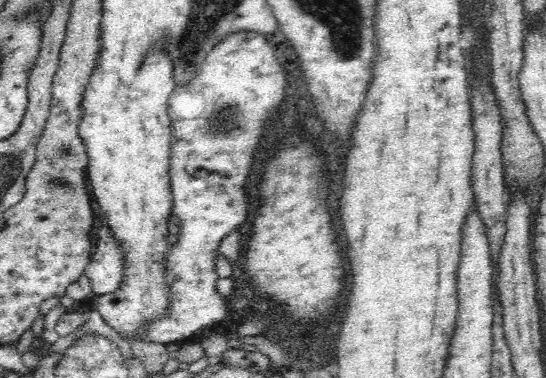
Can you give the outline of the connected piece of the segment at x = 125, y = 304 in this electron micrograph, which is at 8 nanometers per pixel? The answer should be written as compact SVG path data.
M102 41L98 42L98 54L92 70L88 74L88 82L84 86L80 100L80 122L77 124L79 138L83 142L88 155L87 172L93 186L93 200L97 201L99 214L106 220L106 228L112 230L114 238L127 251L127 280L117 292L93 296L93 306L101 314L103 320L115 329L123 338L139 340L136 334L140 326L149 319L154 319L168 306L168 288L164 280L162 262L166 255L167 242L172 232L169 222L172 210L170 204L170 188L168 164L171 152L171 127L167 100L175 88L173 84L173 66L169 58L161 52L149 54L143 58L139 70L130 82L121 82L120 76L114 72L102 70Z

